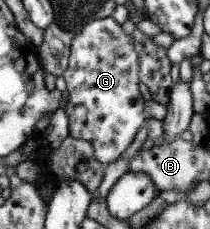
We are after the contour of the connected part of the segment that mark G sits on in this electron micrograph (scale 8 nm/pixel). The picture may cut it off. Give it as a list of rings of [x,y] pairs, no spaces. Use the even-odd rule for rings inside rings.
[[[112,16],[89,21],[71,39],[67,68],[61,76],[68,91],[68,135],[88,141],[96,161],[102,165],[116,161],[146,119],[144,100],[138,92],[138,60],[132,37],[122,32]]]

